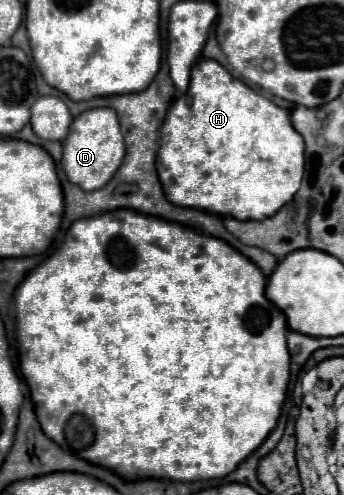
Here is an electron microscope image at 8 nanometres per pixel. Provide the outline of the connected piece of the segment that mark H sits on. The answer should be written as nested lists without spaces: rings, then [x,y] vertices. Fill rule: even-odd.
[[[199,60],[191,70],[187,96],[177,98],[163,122],[157,152],[157,172],[167,200],[235,220],[265,220],[293,200],[301,186],[305,166],[305,140],[293,128],[289,112],[233,78],[219,62]]]

